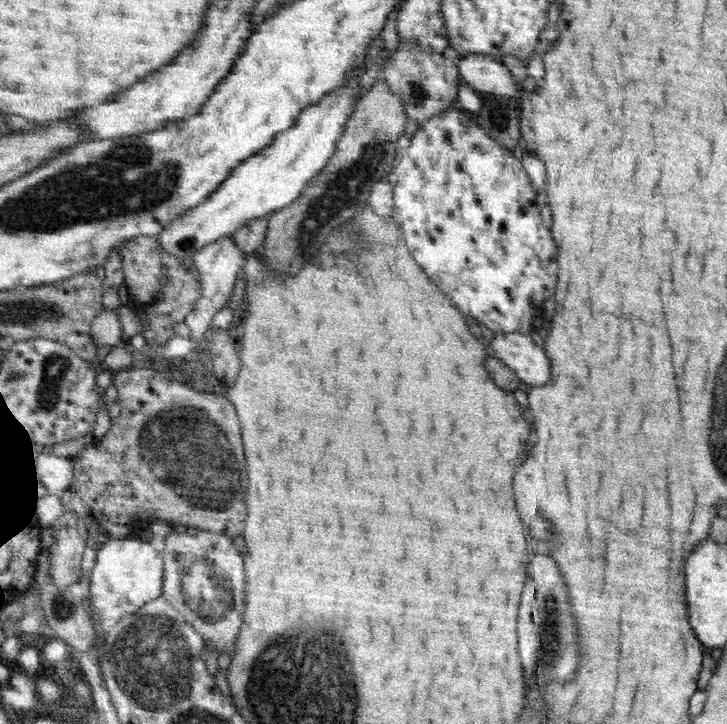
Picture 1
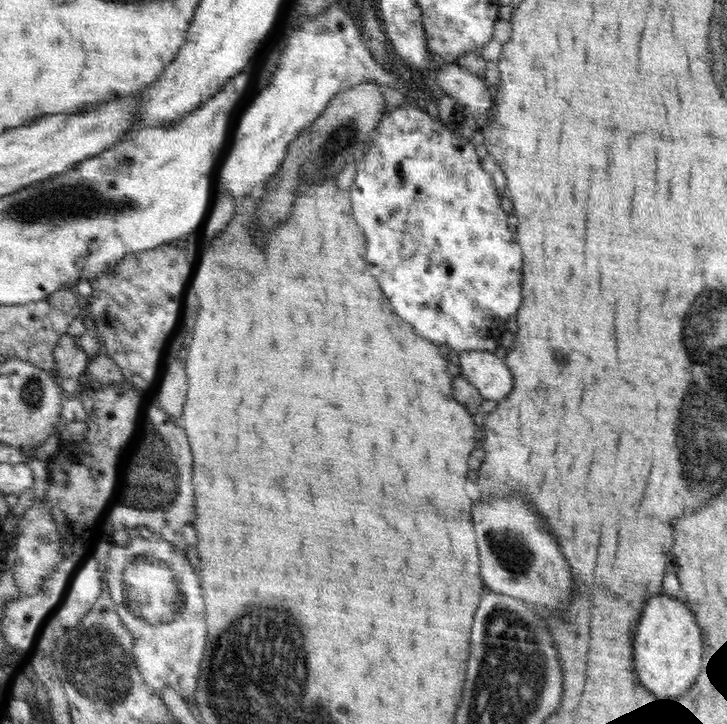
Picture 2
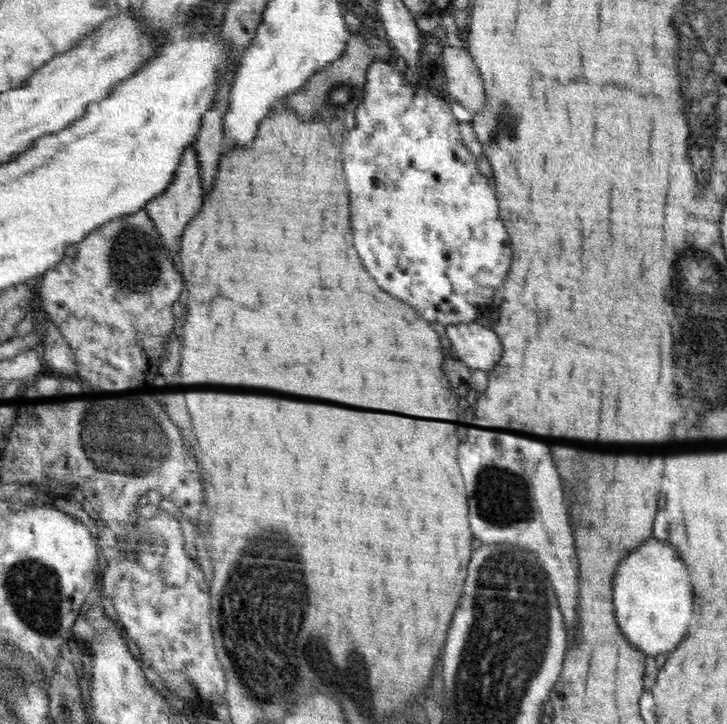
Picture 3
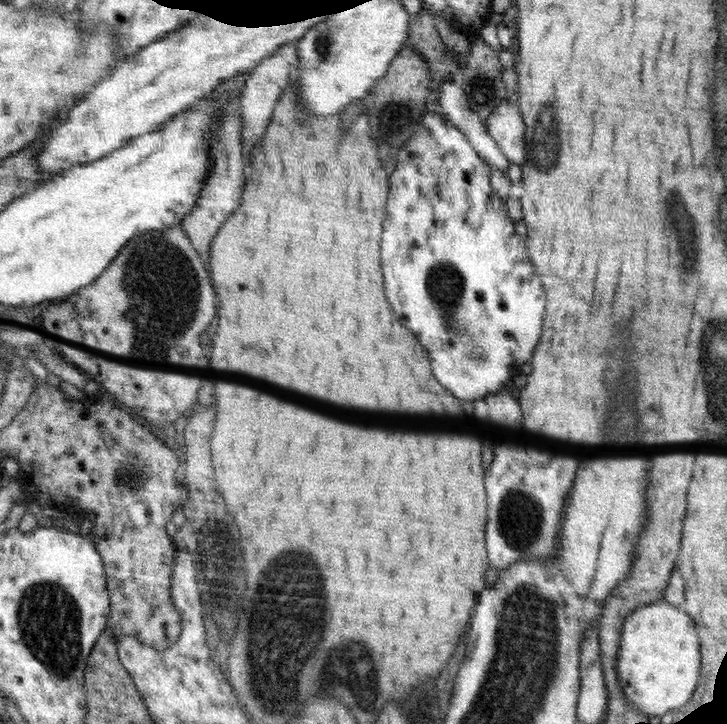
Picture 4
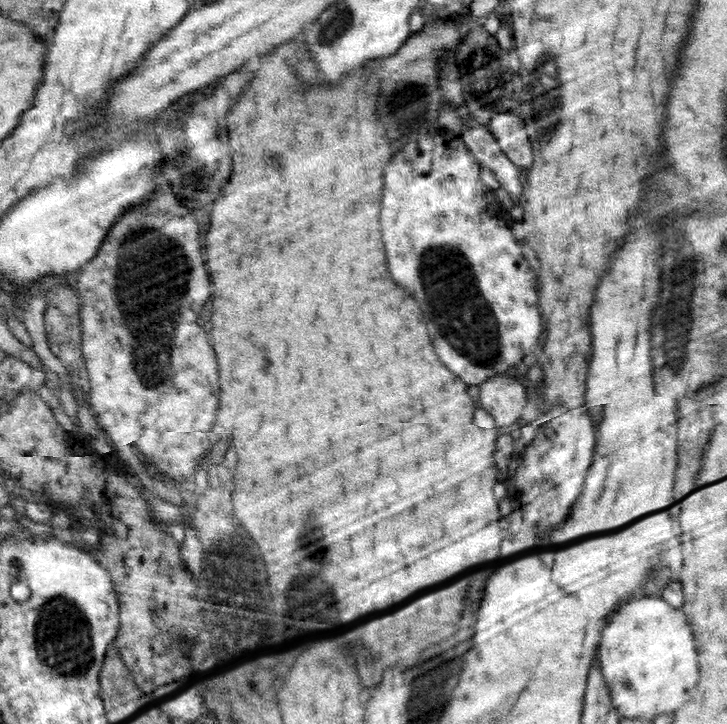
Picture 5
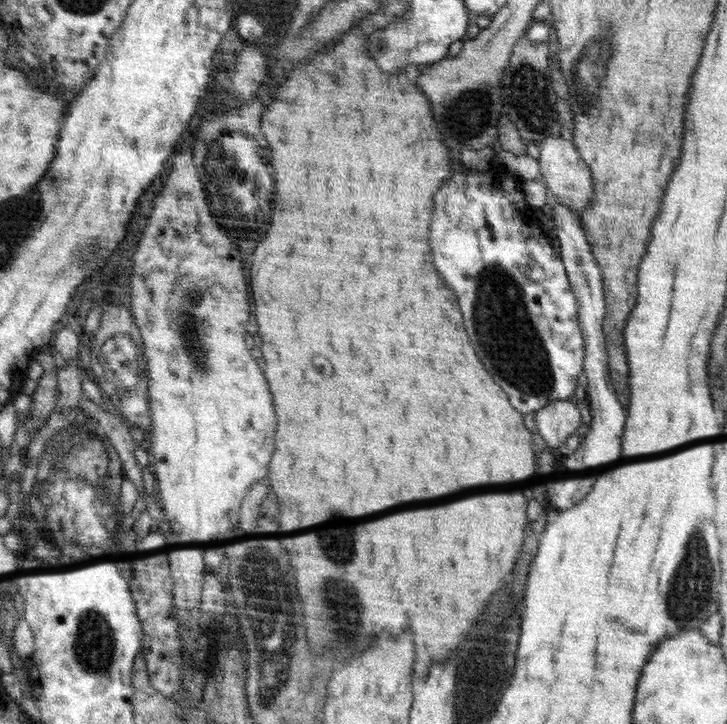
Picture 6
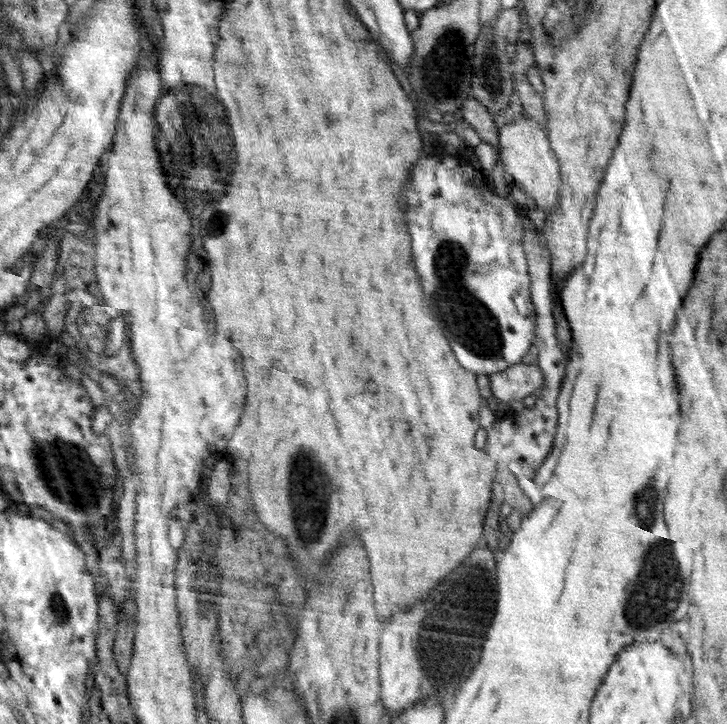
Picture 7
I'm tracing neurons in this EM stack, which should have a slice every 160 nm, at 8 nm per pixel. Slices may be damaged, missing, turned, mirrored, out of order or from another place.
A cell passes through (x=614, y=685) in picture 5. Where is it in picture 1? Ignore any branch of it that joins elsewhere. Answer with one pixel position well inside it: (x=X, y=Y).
(x=721, y=586)

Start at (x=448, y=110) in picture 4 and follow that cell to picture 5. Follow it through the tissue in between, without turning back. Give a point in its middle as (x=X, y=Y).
(x=482, y=142)

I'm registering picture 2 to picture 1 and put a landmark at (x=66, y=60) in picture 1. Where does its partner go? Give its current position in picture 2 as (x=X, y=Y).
(x=53, y=73)

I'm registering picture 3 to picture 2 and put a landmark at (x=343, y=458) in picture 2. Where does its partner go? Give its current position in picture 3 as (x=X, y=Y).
(x=337, y=416)

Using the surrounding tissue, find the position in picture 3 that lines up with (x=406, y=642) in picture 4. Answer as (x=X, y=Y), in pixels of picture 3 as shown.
(x=392, y=609)

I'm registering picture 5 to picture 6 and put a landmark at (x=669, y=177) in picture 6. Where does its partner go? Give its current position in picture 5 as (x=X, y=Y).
(x=628, y=162)

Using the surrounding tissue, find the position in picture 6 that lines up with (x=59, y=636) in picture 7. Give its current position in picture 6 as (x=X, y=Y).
(x=92, y=656)

